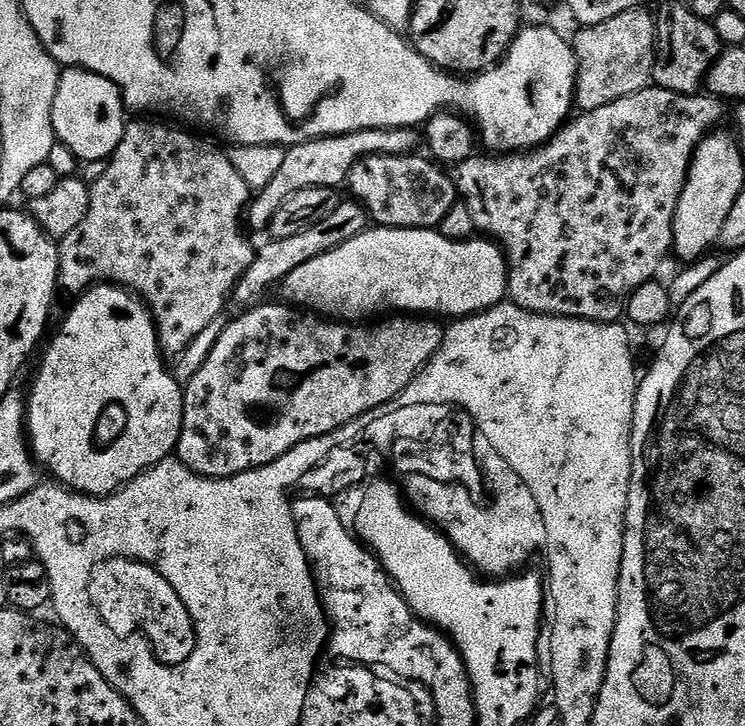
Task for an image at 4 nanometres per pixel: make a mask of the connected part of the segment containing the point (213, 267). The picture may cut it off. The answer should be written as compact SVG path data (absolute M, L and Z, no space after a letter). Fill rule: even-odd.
M136 118L133 120L136 120L133 124L132 121L125 123L122 142L118 142L114 154L103 165L103 168L105 167L104 173L96 181L94 179L91 181L90 210L86 210L86 218L82 218L82 222L78 222L78 226L74 226L74 230L70 230L70 234L66 234L59 241L59 283L63 287L65 284L66 287L72 288L75 284L85 283L84 285L87 285L89 282L107 282L125 288L135 294L144 302L156 323L156 335L160 337L161 349L171 357L170 355L176 356L179 352L186 351L219 318L220 311L224 308L224 303L230 300L230 297L235 293L236 283L240 281L242 274L246 274L250 262L256 256L254 244L251 244L236 229L239 224L242 224L242 217L245 215L250 203L250 190L246 186L242 174L238 174L238 170L234 170L228 155L223 151L220 153L218 149L211 148L208 144L203 144L196 137L199 135L193 134L188 130L175 132L174 129L167 128L167 126L172 127L167 123L153 122L148 118Z

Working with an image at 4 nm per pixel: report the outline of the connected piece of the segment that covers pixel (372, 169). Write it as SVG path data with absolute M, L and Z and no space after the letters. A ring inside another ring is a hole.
M427 155L369 156L355 164L346 181L353 199L361 204L371 221L381 228L399 230L439 229L442 218L457 207L458 193L453 179Z

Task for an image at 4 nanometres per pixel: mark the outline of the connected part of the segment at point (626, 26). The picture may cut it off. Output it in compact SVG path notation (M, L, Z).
M635 8L589 28L581 27L579 31L574 39L574 104L580 112L598 110L598 106L606 106L649 87L656 50L656 17L651 11Z

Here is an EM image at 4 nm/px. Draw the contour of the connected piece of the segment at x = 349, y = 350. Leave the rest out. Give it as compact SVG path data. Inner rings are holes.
M257 303L249 307L237 320L232 320L220 332L220 337L212 344L208 357L200 364L200 369L192 376L192 381L184 388L184 425L180 431L180 440L176 444L175 455L182 463L197 476L209 478L223 478L237 476L248 472L252 468L261 468L270 462L280 460L294 446L312 440L315 436L328 436L351 420L360 416L367 416L391 405L412 383L415 376L419 376L421 368L432 359L440 349L444 340L444 328L432 318L400 318L404 320L388 320L385 324L376 324L373 328L368 326L353 326L348 322L329 322L324 318L317 318L312 314L305 314L287 303L264 304Z

